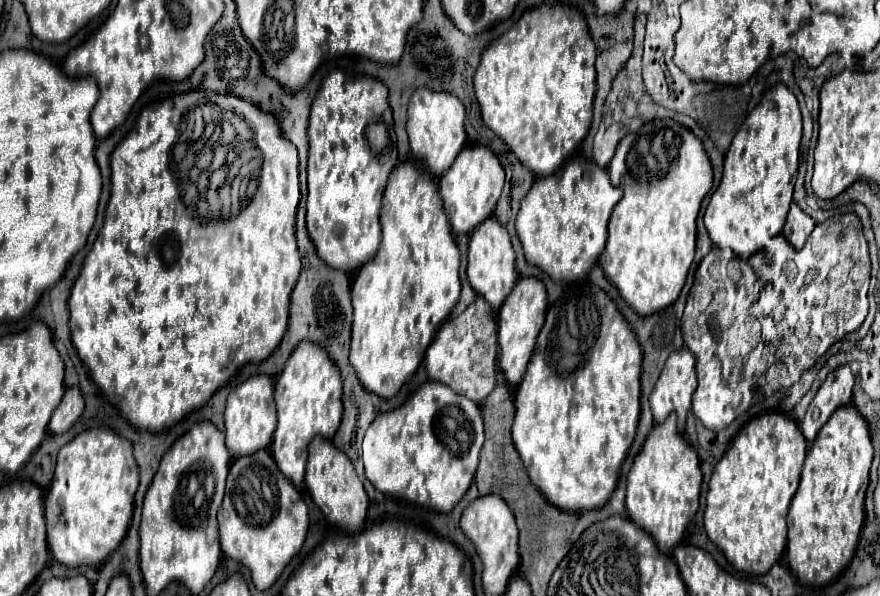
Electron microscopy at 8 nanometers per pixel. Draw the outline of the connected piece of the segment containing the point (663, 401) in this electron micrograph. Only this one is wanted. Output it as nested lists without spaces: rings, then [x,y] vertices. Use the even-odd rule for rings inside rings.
[[[682,347],[668,357],[650,393],[654,421],[662,423],[672,411],[686,415],[692,407],[694,389],[696,389],[696,361],[690,349]]]

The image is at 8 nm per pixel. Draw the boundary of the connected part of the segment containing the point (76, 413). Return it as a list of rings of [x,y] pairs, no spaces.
[[[68,387],[62,397],[62,403],[58,405],[58,409],[54,411],[54,415],[48,423],[48,429],[52,433],[66,433],[78,421],[82,411],[84,411],[84,397],[82,397],[80,389]]]

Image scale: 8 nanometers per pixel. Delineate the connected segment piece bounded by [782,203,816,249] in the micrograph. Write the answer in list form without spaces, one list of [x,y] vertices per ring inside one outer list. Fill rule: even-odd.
[[[792,203],[790,211],[788,211],[788,221],[786,221],[782,233],[794,245],[794,249],[802,249],[814,229],[814,225],[816,225],[816,221],[810,215],[806,215],[796,203]]]

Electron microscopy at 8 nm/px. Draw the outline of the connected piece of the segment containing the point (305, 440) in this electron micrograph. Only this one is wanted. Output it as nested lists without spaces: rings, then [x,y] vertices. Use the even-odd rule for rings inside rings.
[[[302,343],[290,355],[286,369],[276,379],[274,401],[278,409],[278,427],[272,439],[272,457],[282,471],[296,487],[304,481],[304,469],[308,459],[310,441],[320,435],[332,439],[340,419],[342,419],[342,377],[334,361],[318,349],[318,345]]]

